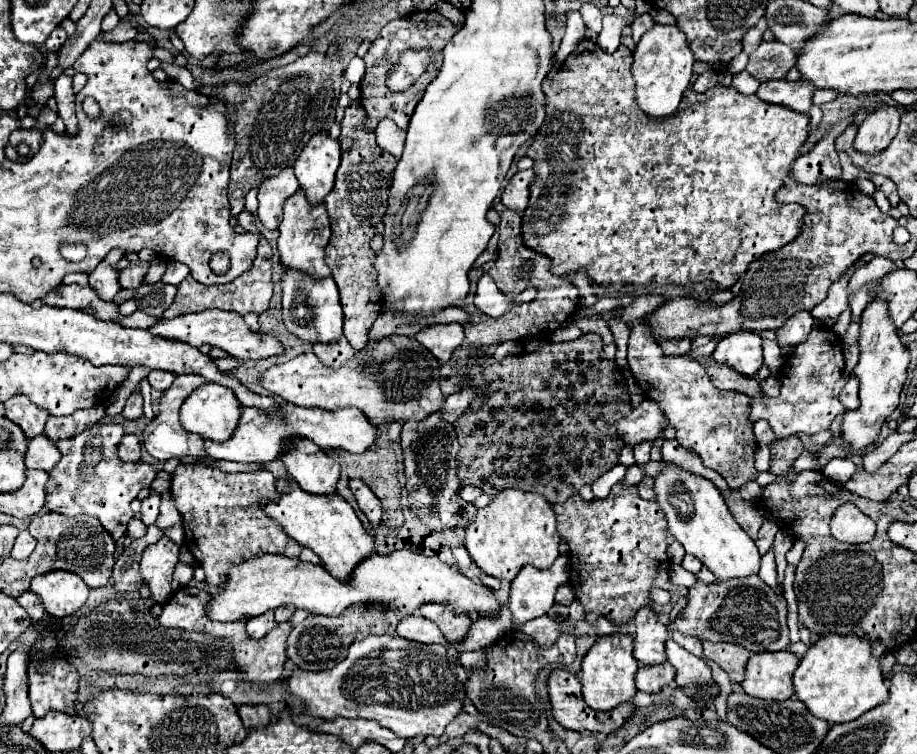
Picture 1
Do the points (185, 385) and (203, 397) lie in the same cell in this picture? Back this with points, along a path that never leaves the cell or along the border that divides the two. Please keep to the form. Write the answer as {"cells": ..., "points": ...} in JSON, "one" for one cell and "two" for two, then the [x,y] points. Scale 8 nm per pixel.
{"cells":"two","points":[[204,439],[197,434],[184,430],[179,417],[180,408],[188,399],[188,396],[191,396],[192,392],[207,384],[207,382]]}

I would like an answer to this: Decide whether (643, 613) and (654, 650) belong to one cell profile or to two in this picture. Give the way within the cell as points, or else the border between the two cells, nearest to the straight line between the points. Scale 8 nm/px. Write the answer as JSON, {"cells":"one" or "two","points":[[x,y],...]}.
{"cells":"one","points":[[641,630]]}

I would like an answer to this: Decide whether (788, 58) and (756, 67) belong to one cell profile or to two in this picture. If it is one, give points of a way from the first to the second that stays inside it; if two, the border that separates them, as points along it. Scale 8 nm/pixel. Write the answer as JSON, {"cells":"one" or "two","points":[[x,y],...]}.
{"cells":"one","points":[[772,64]]}

